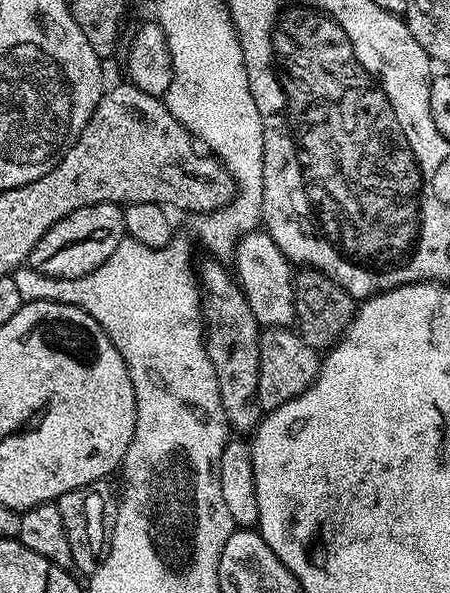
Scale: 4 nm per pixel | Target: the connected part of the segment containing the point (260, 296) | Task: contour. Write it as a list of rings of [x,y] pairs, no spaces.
[[[267,231],[247,232],[240,237],[234,253],[234,275],[244,292],[254,318],[264,328],[287,328],[296,318],[294,268],[282,250],[270,239]]]

